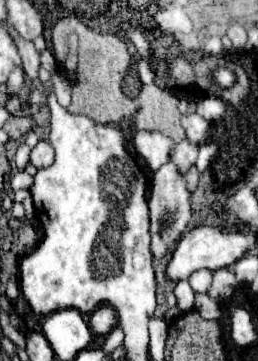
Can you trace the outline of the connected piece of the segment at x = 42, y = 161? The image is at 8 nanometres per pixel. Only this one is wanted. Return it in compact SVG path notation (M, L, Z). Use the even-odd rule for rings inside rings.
M40 140L32 152L30 152L30 162L36 166L36 168L46 168L48 164L52 164L54 160L54 152L52 152L52 146L44 140Z

